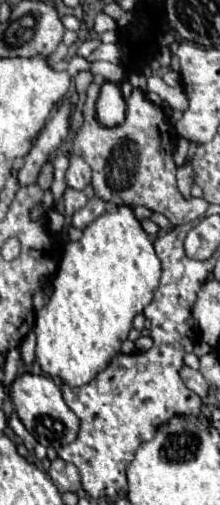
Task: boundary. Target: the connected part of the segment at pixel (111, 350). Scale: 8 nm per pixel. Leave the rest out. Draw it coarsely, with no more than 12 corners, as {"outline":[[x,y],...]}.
{"outline":[[132,209],[68,243],[36,361],[70,387],[120,353],[160,259]]}

